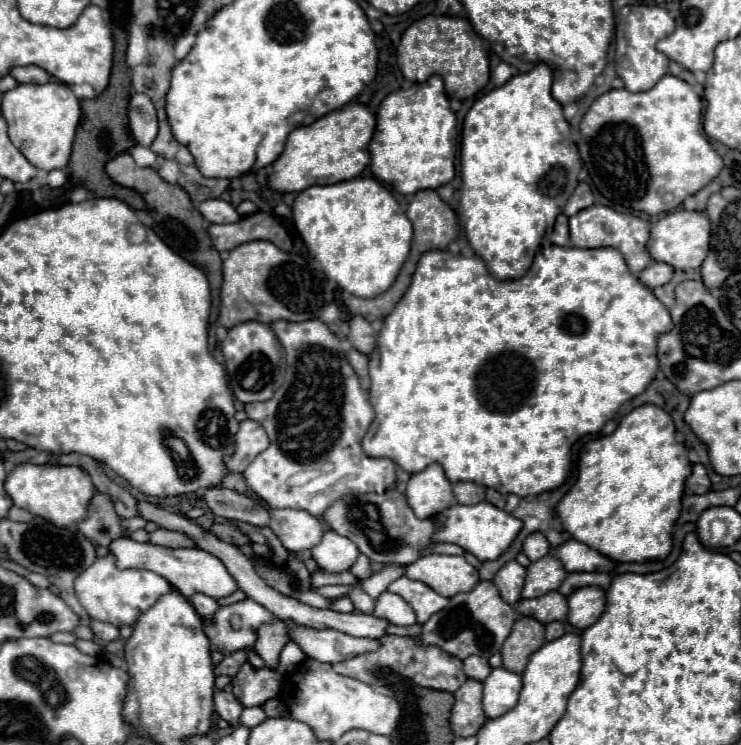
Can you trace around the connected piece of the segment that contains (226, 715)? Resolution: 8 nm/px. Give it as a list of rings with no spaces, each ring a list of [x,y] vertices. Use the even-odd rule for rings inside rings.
[[[216,689],[214,691],[214,707],[222,719],[226,719],[226,721],[230,721],[230,725],[238,727],[238,717],[244,707],[236,701],[236,697],[230,691]]]

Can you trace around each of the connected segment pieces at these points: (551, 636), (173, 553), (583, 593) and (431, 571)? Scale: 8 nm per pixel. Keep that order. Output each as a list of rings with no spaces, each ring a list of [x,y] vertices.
[[[552,621],[552,623],[546,625],[546,639],[548,639],[548,641],[554,641],[554,639],[562,637],[564,631],[566,631],[566,629],[564,629],[564,623],[562,623],[562,621]]]
[[[120,537],[110,543],[110,553],[116,555],[116,563],[120,569],[150,569],[162,577],[166,577],[184,597],[190,597],[192,593],[204,593],[214,599],[222,599],[232,595],[238,585],[234,583],[234,577],[228,573],[226,565],[208,551],[202,549],[166,549],[150,543],[138,543],[128,537]]]
[[[582,587],[568,597],[568,621],[576,629],[586,629],[598,621],[606,607],[606,591],[602,587]]]
[[[424,555],[406,565],[406,577],[418,579],[444,597],[470,591],[478,581],[478,571],[458,555]]]

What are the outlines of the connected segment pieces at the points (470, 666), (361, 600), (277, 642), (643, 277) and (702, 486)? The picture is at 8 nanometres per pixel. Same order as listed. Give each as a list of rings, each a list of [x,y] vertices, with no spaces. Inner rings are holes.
[[[470,655],[464,659],[464,673],[466,677],[470,679],[476,679],[476,681],[484,681],[488,675],[490,675],[492,667],[488,665],[488,659],[486,657],[480,657],[480,655]]]
[[[354,583],[352,585],[352,589],[348,591],[348,597],[354,603],[356,611],[362,611],[362,613],[372,613],[374,611],[374,599],[368,593],[362,591],[360,583]]]
[[[276,621],[276,623],[262,625],[258,629],[258,641],[256,641],[254,649],[264,659],[268,669],[276,669],[278,667],[278,655],[288,641],[290,641],[290,637],[288,637],[286,625],[282,621]]]
[[[652,263],[650,267],[646,267],[644,271],[638,273],[638,279],[650,287],[650,289],[656,289],[660,285],[666,285],[670,279],[672,279],[672,273],[674,269],[668,265],[668,263]]]
[[[694,465],[692,467],[692,475],[686,481],[686,489],[690,493],[708,493],[712,489],[712,483],[708,479],[708,471],[704,465]]]

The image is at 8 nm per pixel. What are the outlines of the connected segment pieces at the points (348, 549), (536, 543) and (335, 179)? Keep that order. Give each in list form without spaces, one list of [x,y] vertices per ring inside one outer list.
[[[326,531],[322,541],[312,549],[312,559],[322,571],[328,573],[348,571],[358,555],[358,547],[350,539],[338,535],[336,531]]]
[[[532,533],[526,537],[522,551],[528,555],[530,561],[538,561],[540,557],[550,553],[550,543],[542,533]]]
[[[360,103],[344,105],[342,109],[330,111],[310,125],[298,127],[288,135],[286,149],[274,161],[268,185],[278,193],[298,193],[312,185],[332,185],[346,179],[360,177],[370,163],[368,143],[376,127],[376,115],[370,107]]]

